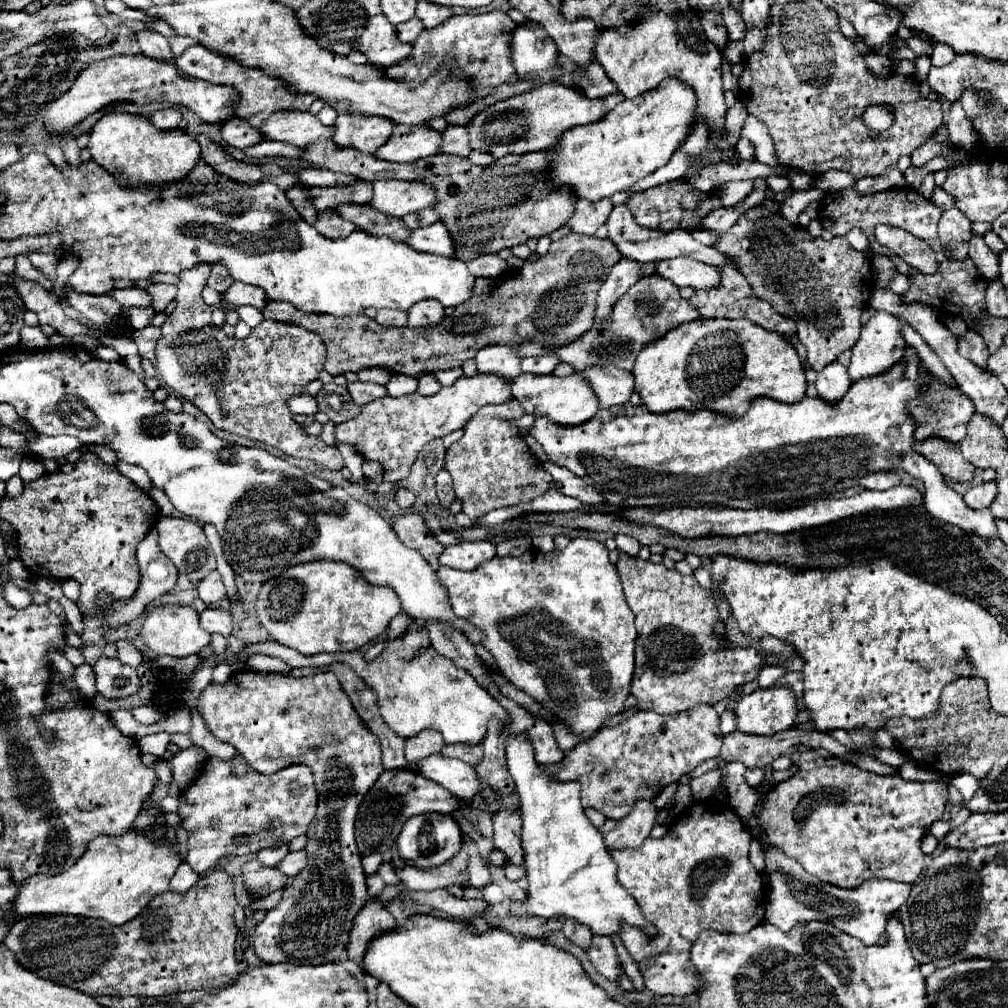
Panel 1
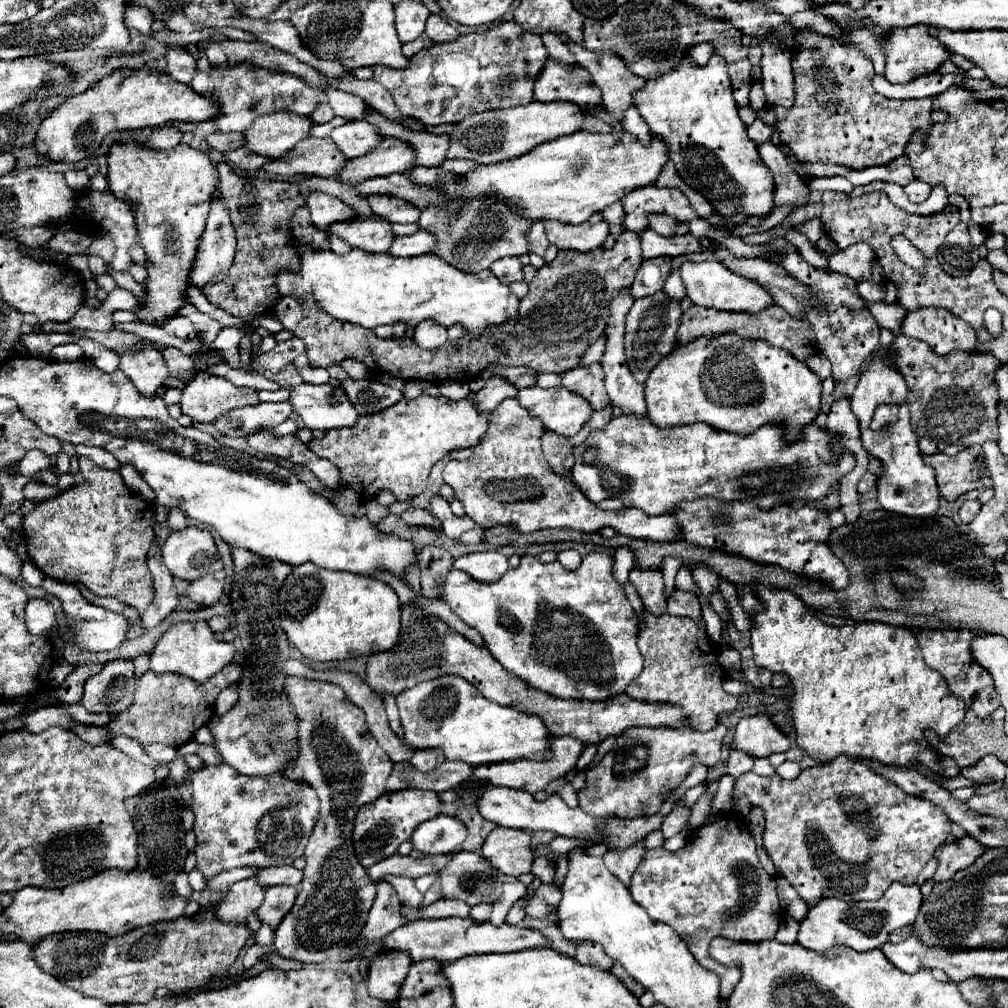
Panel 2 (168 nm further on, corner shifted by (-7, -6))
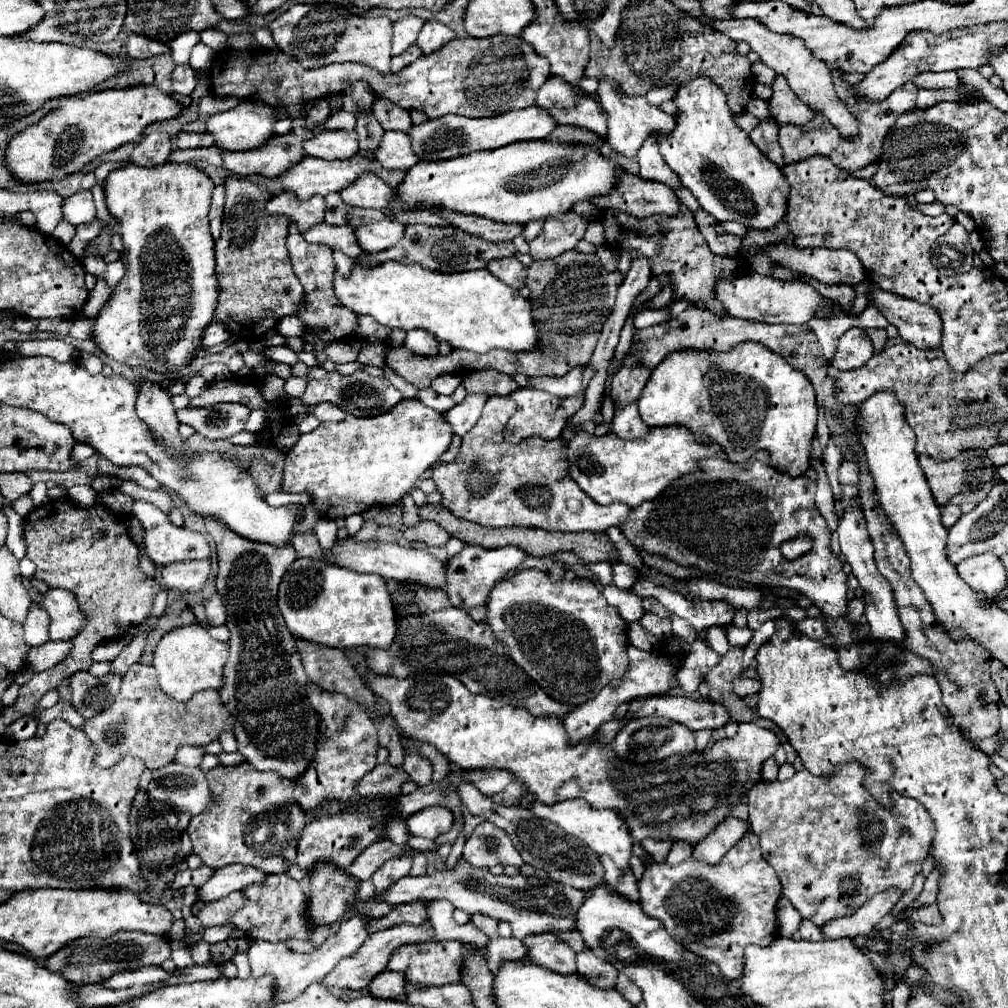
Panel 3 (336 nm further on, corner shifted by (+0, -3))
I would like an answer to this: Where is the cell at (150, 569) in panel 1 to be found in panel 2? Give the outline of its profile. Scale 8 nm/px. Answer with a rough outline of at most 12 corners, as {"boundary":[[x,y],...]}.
{"boundary":[[43,578],[81,648],[115,650],[131,630],[119,612],[89,604],[75,584]]}

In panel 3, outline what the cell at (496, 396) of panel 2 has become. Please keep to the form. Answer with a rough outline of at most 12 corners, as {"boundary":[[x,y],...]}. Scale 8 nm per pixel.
{"boundary":[[466,395],[462,403],[444,413],[462,437],[482,415],[486,395]]}

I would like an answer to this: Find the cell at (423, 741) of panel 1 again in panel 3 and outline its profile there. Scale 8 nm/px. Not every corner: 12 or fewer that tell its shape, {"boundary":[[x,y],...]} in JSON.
{"boundary":[[406,755],[402,769],[418,785],[432,779],[432,763]]}

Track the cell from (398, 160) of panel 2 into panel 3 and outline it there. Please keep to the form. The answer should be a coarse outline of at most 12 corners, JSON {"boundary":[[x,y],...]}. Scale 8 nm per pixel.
{"boundary":[[304,157],[278,179],[304,201],[326,197],[368,171],[370,157]]}

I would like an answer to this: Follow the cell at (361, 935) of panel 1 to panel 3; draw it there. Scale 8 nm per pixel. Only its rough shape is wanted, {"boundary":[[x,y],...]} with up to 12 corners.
{"boundary":[[384,971],[370,983],[378,999],[406,1001],[404,975]]}

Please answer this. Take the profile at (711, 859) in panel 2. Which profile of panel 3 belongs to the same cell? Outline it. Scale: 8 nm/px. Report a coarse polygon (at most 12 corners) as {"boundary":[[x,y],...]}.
{"boundary":[[746,833],[716,865],[652,861],[644,913],[742,975],[782,885]]}

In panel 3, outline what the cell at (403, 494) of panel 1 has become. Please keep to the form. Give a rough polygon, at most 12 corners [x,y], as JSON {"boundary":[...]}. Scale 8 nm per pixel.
{"boundary":[[434,521],[402,527],[408,541],[444,547],[450,535]]}

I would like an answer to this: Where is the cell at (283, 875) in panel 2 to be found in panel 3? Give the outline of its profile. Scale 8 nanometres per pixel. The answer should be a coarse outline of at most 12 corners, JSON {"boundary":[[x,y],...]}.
{"boundary":[[250,865],[216,869],[198,889],[198,899],[218,901],[250,883],[266,873]]}

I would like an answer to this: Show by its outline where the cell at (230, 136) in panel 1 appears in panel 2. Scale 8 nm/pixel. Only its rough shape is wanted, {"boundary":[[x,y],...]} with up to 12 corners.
{"boundary":[[215,132],[207,144],[219,152],[241,148],[241,132]]}

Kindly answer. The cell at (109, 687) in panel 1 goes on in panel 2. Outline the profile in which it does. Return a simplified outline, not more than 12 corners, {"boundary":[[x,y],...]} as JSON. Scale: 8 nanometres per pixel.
{"boundary":[[113,660],[85,682],[87,712],[133,704],[133,660]]}

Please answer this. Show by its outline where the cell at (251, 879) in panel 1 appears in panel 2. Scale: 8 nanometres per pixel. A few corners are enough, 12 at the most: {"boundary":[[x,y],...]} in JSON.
{"boundary":[[239,880],[217,904],[223,922],[241,922],[261,906],[265,886]]}

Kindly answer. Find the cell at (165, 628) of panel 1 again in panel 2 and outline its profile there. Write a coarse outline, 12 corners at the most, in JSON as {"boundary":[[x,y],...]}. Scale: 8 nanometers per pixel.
{"boundary":[[205,620],[171,626],[155,644],[151,670],[197,682],[235,656]]}

